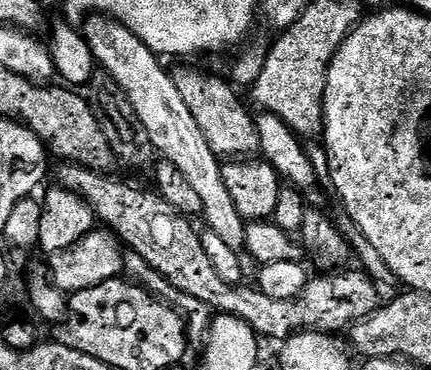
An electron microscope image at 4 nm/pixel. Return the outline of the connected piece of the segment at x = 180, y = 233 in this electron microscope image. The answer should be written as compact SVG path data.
M62 163L59 166L57 184L84 198L94 208L95 218L103 226L112 230L129 252L140 255L144 263L148 263L157 273L164 275L164 279L168 279L168 283L172 283L172 287L176 287L184 295L192 295L192 299L200 299L200 303L210 306L215 312L228 313L244 319L261 338L268 337L278 341L277 343L282 343L301 331L338 333L340 332L338 330L347 330L350 325L366 318L383 304L384 299L380 297L380 291L373 279L362 271L350 271L351 269L336 274L326 273L315 276L316 279L311 278L297 297L286 300L272 299L269 292L256 291L246 287L247 285L228 284L219 276L219 272L212 265L212 260L204 251L201 232L198 229L194 230L194 225L190 222L193 220L187 214L176 211L176 207L169 205L163 197L158 196L157 192L145 193L142 189L121 185L116 178L110 177L114 175L98 173L95 169L89 169L83 165Z

